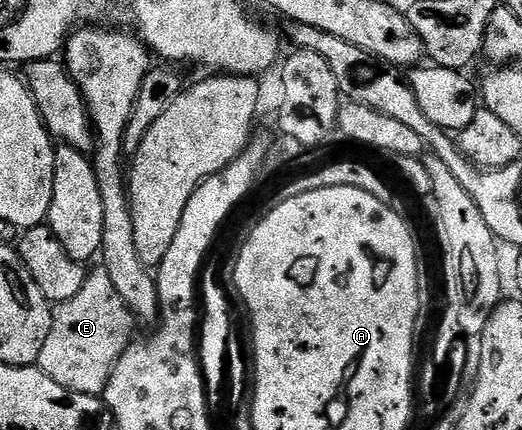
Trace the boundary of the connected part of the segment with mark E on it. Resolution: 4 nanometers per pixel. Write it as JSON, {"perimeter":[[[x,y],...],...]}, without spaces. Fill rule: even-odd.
{"perimeter":[[[98,265],[85,276],[82,290],[74,298],[59,302],[53,308],[50,333],[43,344],[38,367],[68,392],[99,396],[117,359],[131,344],[134,324],[136,319],[115,290],[110,273]]]}

